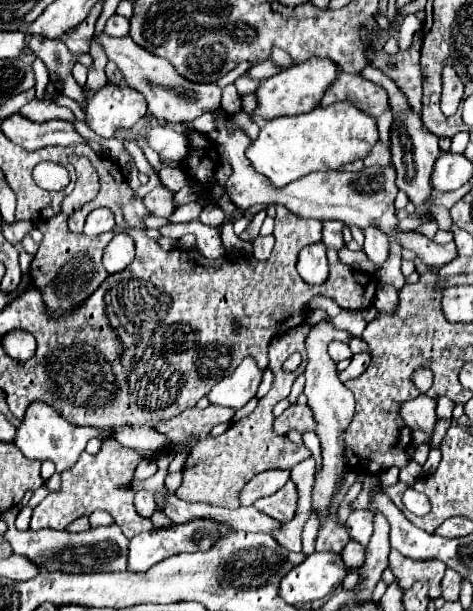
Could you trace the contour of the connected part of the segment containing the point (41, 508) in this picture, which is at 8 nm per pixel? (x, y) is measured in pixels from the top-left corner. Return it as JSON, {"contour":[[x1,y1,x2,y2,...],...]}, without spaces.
{"contour":[[113,439,103,441,103,447,97,455,83,453,71,471,61,473,61,481,63,481,61,491,49,493,35,507,33,517,31,517,31,529,33,531,39,531,39,529,65,529,77,517,83,517,83,515,89,517,93,511,101,509,101,511,107,511,115,519,115,523,123,529,123,535,129,537,129,539,139,535,141,531,151,531,153,523,149,519,143,519,135,511,133,491,121,487,121,485,125,485,133,479,133,473,135,473,135,467,139,465,139,461,141,461,139,455,131,453,131,449,121,447]]}

